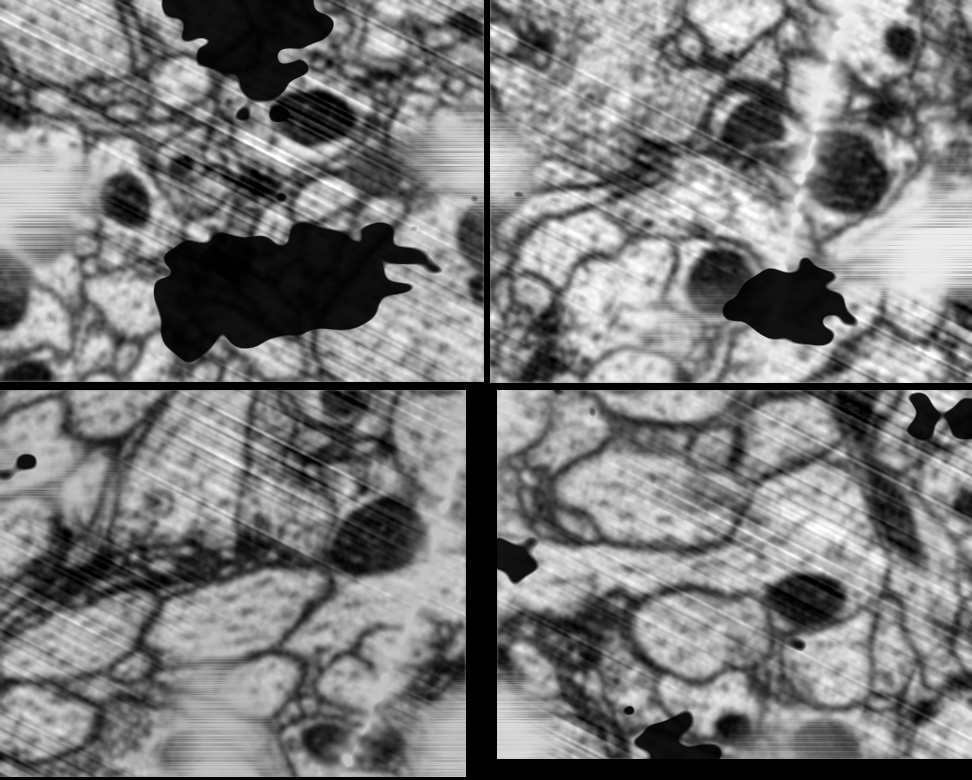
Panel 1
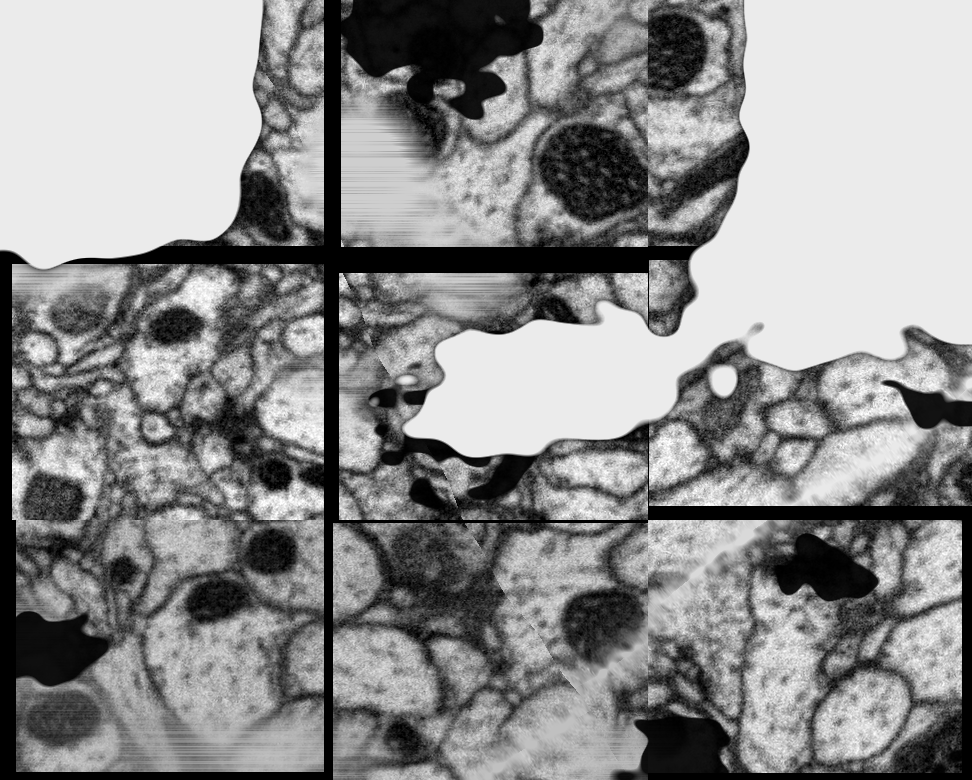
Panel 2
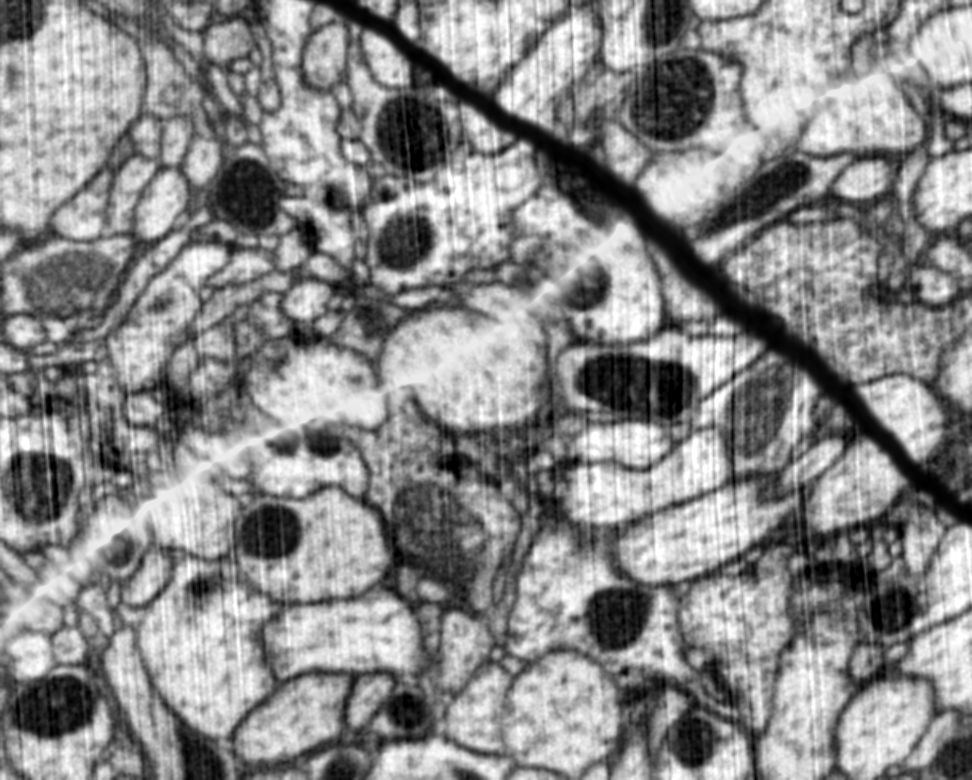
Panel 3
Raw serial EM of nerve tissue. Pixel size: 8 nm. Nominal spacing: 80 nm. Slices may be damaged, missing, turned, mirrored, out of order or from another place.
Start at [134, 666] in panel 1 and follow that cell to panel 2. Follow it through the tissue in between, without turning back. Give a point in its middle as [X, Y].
[793, 454]

